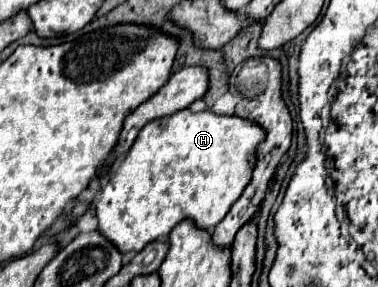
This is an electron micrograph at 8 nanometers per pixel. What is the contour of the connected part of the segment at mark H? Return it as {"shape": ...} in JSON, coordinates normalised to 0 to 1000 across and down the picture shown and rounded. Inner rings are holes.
{"shape":[[[492,376],[455,404],[402,418],[370,453],[339,544],[291,613],[291,634],[254,697],[259,808],[323,885],[344,885],[370,878],[397,843],[439,836],[450,801],[481,767],[508,767],[519,794],[561,801],[593,767],[614,711],[646,669],[646,648],[656,648],[677,571],[677,516],[698,488],[698,467],[704,460],[672,425],[630,404],[577,404],[556,383],[503,390]],[[423,432],[439,432],[439,453],[423,453]]]}

